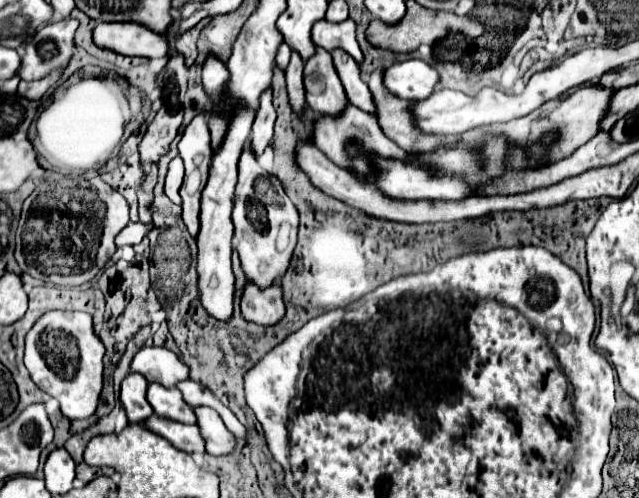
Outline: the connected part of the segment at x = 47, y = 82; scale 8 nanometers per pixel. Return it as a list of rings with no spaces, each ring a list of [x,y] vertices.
[[[61,66],[59,70],[53,70],[51,74],[47,74],[47,76],[41,78],[41,80],[35,80],[35,82],[25,82],[25,80],[21,80],[17,92],[19,92],[21,96],[29,98],[29,100],[39,100],[39,98],[49,90],[49,86],[53,86],[53,84],[59,80],[59,76],[63,74],[63,70],[65,70],[65,66]]]

